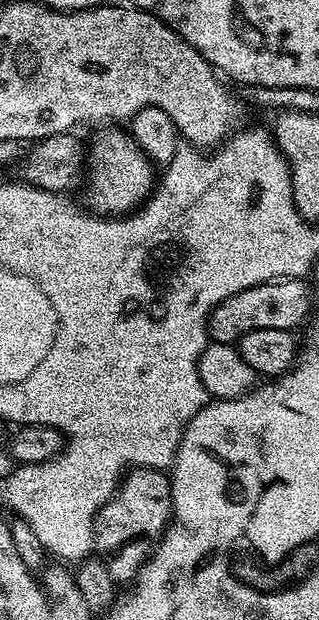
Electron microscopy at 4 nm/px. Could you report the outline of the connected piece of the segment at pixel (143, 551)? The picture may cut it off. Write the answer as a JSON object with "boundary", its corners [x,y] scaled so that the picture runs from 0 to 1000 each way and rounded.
{"boundary":[[[420,755],[395,761],[376,787],[307,824],[295,837],[292,885],[301,897],[326,905],[335,921],[348,921],[354,935],[370,940],[389,937],[414,939],[439,924],[445,911],[464,905],[489,877],[502,873],[508,861],[530,850],[542,832],[542,777],[527,761],[502,756],[436,756]]]}

